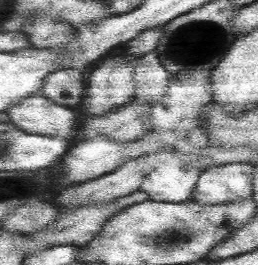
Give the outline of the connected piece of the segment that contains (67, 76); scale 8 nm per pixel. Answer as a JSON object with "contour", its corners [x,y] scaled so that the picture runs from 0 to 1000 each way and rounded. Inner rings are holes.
{"contour":[[[287,257],[217,260],[171,298],[155,347],[225,392],[287,400],[322,370],[329,291]]]}

